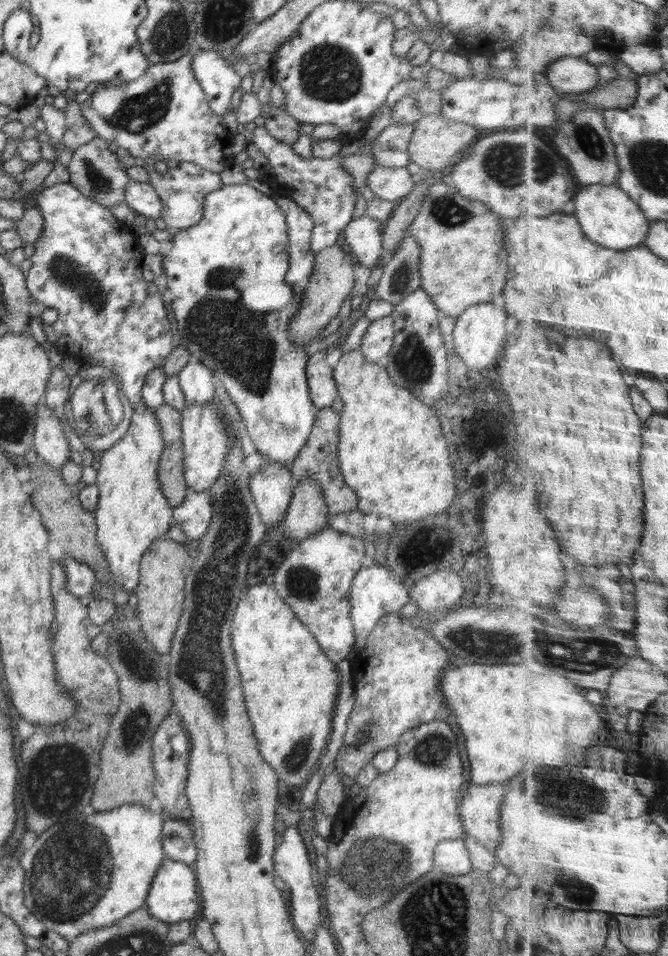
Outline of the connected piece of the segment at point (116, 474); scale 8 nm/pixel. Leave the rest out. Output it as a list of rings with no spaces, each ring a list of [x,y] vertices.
[[[141,405],[135,407],[126,434],[116,444],[105,450],[103,454],[100,454],[100,468],[97,470],[97,479],[95,481],[99,490],[99,499],[97,509],[93,512],[93,515],[96,519],[98,545],[104,551],[104,557],[106,557],[106,561],[110,565],[112,580],[106,582],[106,584],[100,581],[94,582],[94,588],[92,588],[89,596],[86,596],[86,601],[94,598],[114,600],[116,587],[124,587],[128,594],[135,591],[140,578],[142,556],[154,541],[166,536],[168,529],[173,524],[173,507],[168,504],[166,497],[162,494],[157,475],[160,455],[166,446],[167,443],[162,438],[162,429],[154,409]]]

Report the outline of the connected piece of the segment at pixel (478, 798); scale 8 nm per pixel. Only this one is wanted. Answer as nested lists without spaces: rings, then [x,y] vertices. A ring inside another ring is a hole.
[[[471,783],[459,802],[459,815],[466,834],[475,838],[493,853],[502,840],[500,804],[504,800],[504,786]]]

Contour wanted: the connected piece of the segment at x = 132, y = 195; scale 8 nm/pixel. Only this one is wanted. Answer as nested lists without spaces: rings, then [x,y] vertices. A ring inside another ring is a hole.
[[[134,179],[128,181],[125,186],[125,200],[123,202],[132,208],[140,219],[150,217],[157,220],[161,218],[162,201],[150,183]]]

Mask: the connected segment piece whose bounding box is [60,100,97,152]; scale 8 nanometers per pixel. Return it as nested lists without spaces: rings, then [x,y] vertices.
[[[76,100],[68,101],[68,106],[64,112],[68,130],[66,130],[66,134],[60,143],[66,148],[74,152],[80,146],[89,144],[97,138],[96,134],[86,124],[86,119],[81,114],[81,108]]]

